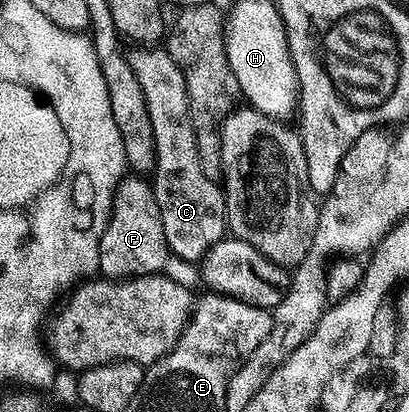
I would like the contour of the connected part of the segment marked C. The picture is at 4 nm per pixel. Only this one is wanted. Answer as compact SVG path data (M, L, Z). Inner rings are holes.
M143 44L133 49L137 50L128 49L125 55L145 94L145 105L153 126L156 144L153 185L157 208L161 212L161 228L165 228L167 249L181 261L195 264L228 233L227 201L222 185L209 180L209 176L205 176L205 168L201 168L183 69L165 48L158 45Z

